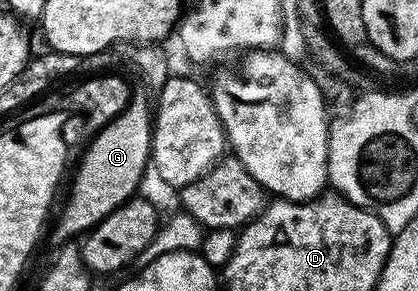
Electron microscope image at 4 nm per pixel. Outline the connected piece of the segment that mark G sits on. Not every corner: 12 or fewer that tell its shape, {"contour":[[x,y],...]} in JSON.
{"contour":[[152,99],[93,132],[50,235],[67,246],[135,198]]}

